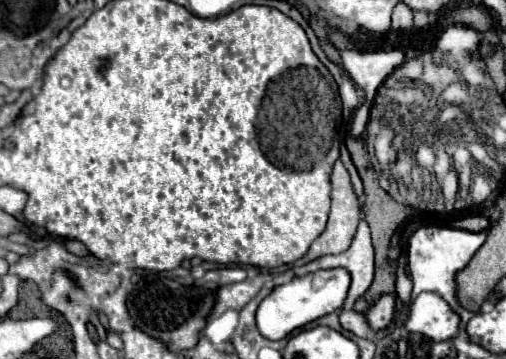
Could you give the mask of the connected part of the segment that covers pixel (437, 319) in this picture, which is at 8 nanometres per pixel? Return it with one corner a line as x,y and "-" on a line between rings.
423,292
413,300
405,328
441,342
457,334
459,316
451,314
451,308
443,302
443,298
439,298
439,294

